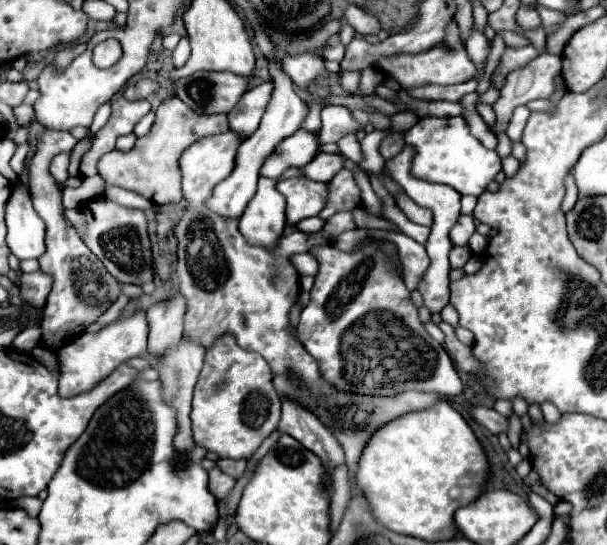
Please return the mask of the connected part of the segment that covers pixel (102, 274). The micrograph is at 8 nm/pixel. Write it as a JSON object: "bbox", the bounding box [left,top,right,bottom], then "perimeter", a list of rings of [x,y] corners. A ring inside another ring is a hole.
{"bbox":[29,128,119,350],"perimeter":[[[45,128],[45,132],[37,140],[37,152],[29,160],[29,192],[31,202],[41,220],[47,226],[45,234],[45,254],[39,258],[39,266],[43,272],[53,274],[53,290],[45,304],[45,316],[41,322],[43,330],[43,346],[57,350],[77,338],[87,326],[91,326],[97,316],[101,316],[119,296],[119,282],[105,270],[105,266],[91,254],[85,242],[79,238],[75,228],[67,222],[61,206],[61,184],[49,172],[51,160],[67,150],[73,150],[77,140],[69,132],[55,132]]]}

